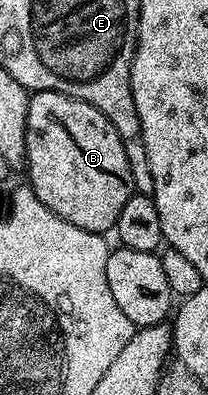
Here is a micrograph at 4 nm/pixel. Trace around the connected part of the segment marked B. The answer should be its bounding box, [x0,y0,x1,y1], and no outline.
[25,91,136,235]

